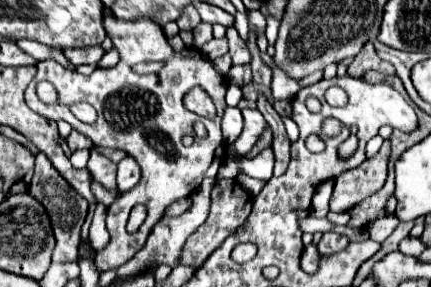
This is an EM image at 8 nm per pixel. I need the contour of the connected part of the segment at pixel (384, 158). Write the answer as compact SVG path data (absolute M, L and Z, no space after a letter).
M384 141L378 155L366 159L360 167L336 177L334 191L330 197L330 211L352 209L362 199L376 193L386 181L388 155L390 155L390 141Z

